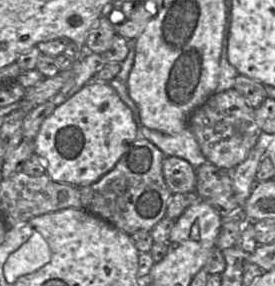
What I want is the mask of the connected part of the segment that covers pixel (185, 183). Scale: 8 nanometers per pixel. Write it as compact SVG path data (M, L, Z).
M176 156L163 159L163 176L172 194L193 192L196 188L196 168Z

